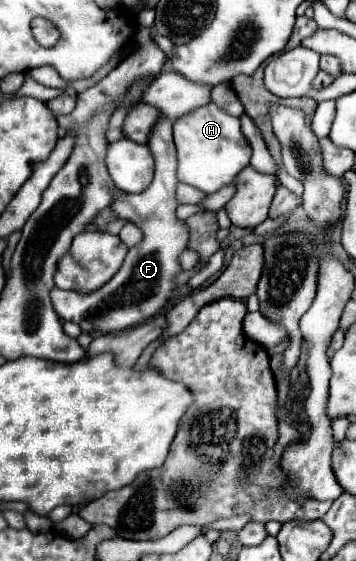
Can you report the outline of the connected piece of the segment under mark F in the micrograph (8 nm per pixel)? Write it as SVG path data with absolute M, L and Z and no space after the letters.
M160 115L156 125L152 127L148 137L148 147L156 163L154 179L150 187L146 187L138 195L124 193L112 205L112 209L116 211L116 217L134 221L142 229L144 233L142 243L128 251L120 271L94 293L82 295L76 291L62 291L58 287L52 289L50 297L56 313L64 321L78 323L84 333L90 333L94 329L102 333L130 329L154 317L166 305L170 293L176 289L176 285L172 283L172 277L180 271L178 255L186 249L188 233L186 233L186 225L174 213L178 205L174 197L176 183L178 183L176 181L176 149L172 143L172 121L166 115Z

